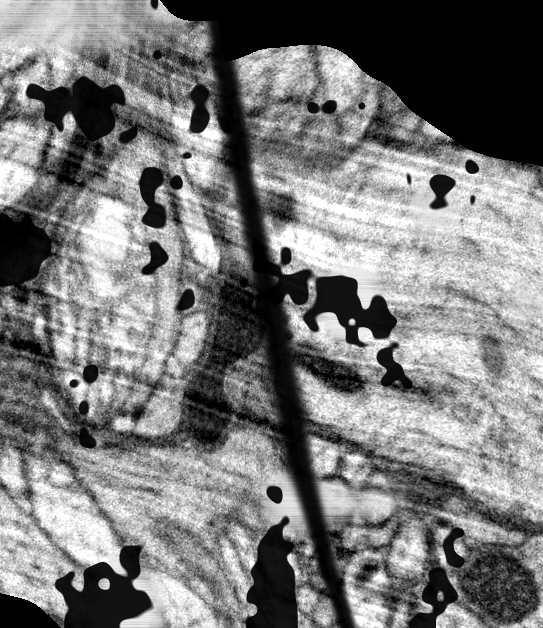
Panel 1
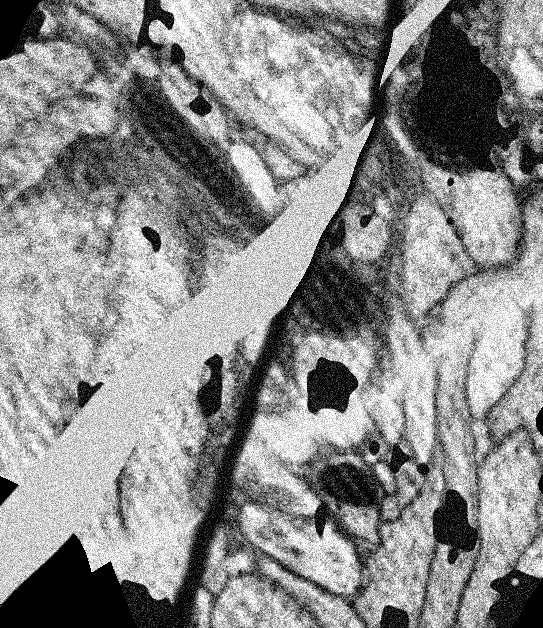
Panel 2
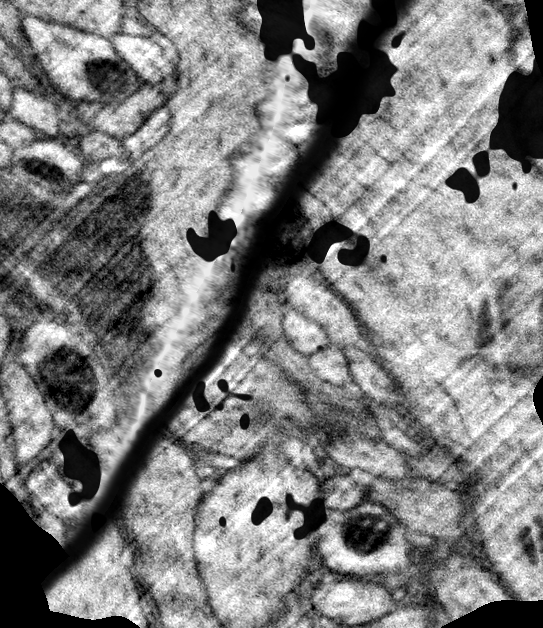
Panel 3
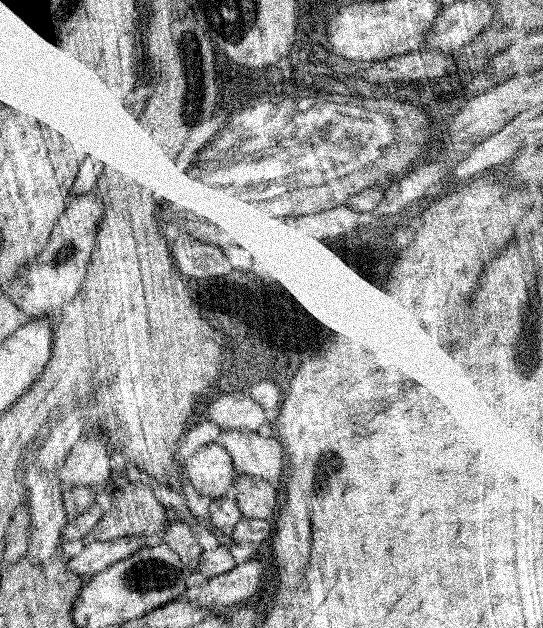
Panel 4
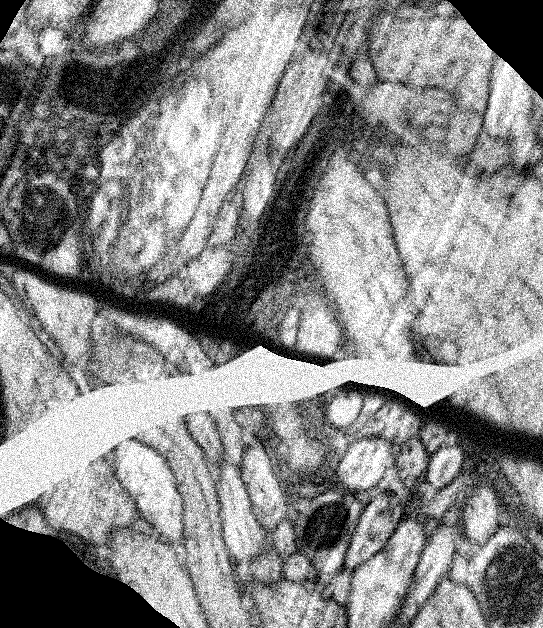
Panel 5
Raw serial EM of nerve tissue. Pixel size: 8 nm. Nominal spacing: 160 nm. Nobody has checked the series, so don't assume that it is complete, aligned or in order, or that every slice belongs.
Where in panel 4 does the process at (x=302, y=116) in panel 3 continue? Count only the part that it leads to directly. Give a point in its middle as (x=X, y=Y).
(x=255, y=498)

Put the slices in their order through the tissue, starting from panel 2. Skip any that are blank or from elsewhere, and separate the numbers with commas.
2, 5, 1, 4, 3

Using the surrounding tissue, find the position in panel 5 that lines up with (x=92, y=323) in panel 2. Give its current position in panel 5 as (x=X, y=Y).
(x=445, y=353)

